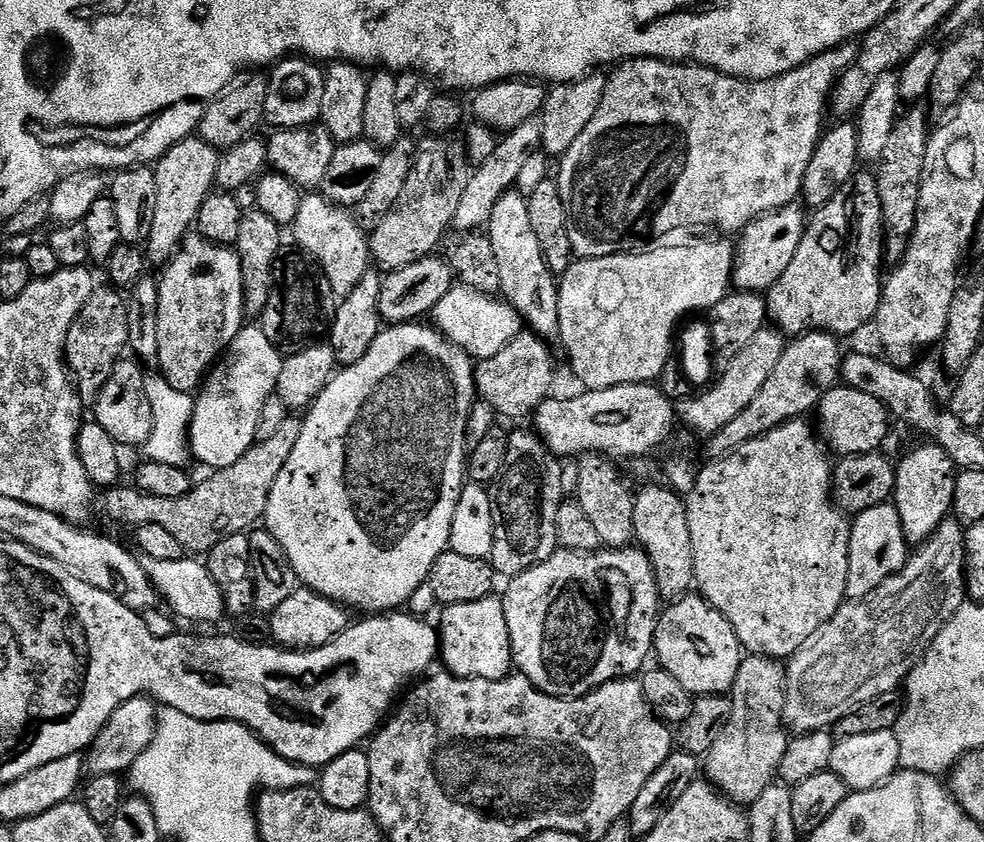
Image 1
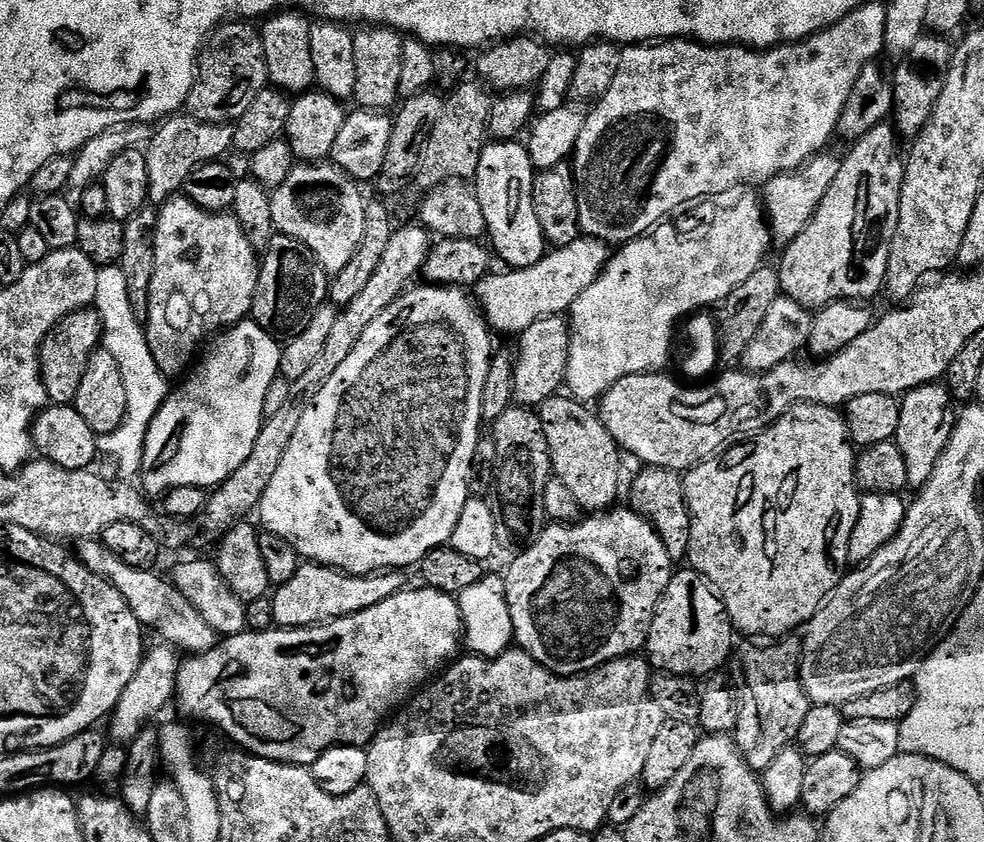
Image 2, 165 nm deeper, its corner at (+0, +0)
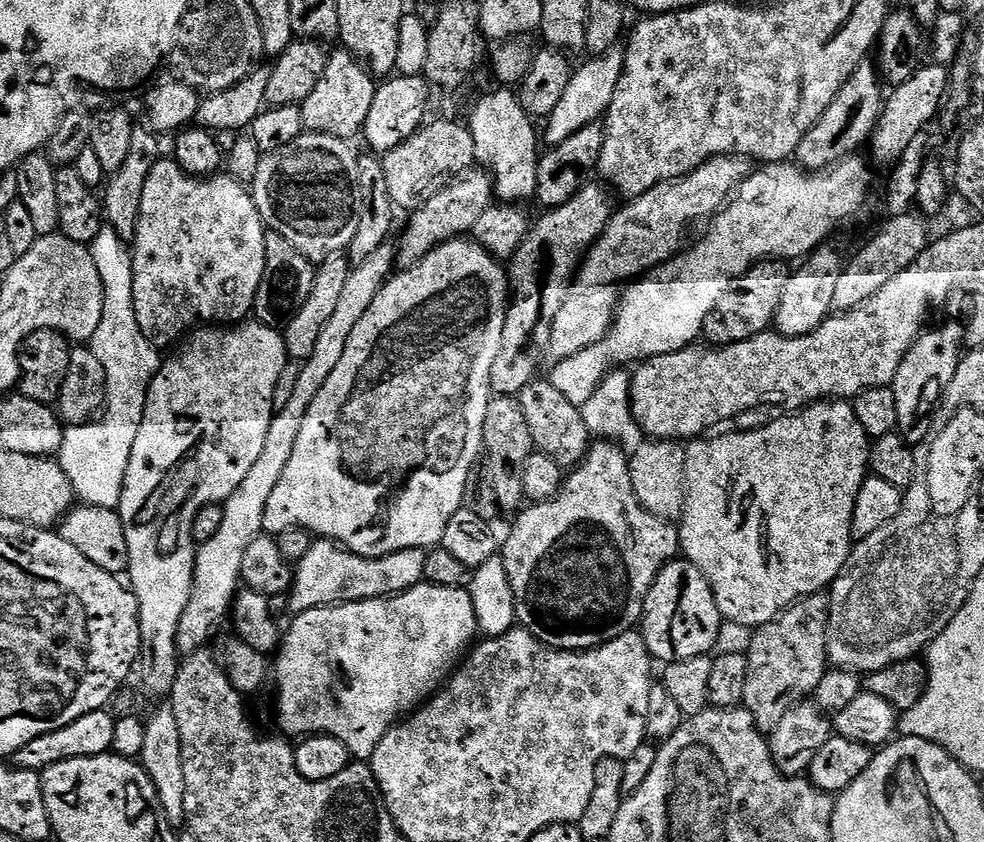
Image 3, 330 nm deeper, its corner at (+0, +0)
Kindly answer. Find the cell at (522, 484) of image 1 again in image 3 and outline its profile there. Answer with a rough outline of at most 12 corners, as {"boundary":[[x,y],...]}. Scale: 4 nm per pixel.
{"boundary":[[519,399],[489,400],[482,456],[501,513],[525,507],[533,451]]}

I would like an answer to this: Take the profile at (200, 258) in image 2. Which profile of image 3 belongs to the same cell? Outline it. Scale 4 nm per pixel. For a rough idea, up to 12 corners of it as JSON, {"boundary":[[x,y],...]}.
{"boundary":[[161,158],[130,243],[153,348],[255,309],[264,219]]}

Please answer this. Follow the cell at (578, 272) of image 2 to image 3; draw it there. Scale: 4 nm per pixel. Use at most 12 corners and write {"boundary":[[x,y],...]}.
{"boundary":[[715,156],[629,200],[578,269],[581,289],[639,278],[727,205],[750,164]]}

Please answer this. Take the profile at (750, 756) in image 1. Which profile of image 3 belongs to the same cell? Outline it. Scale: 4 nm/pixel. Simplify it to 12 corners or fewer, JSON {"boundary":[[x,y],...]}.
{"boundary":[[830,599],[751,633],[743,707],[770,734],[829,671]]}

